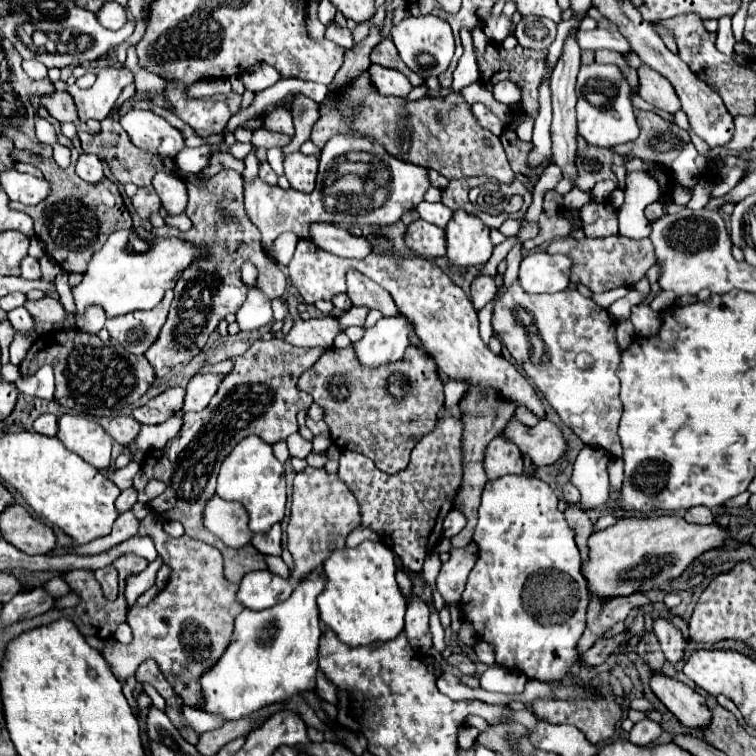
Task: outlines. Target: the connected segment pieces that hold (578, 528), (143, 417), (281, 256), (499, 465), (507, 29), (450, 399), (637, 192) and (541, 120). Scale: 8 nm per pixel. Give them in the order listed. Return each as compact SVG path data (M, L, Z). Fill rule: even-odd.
M576 505L568 507L568 509L564 511L564 517L566 517L568 525L570 525L570 527L574 529L574 533L576 533L576 545L578 545L578 549L580 549L580 553L582 553L582 561L588 561L588 539L590 539L590 535L594 533L594 523L592 523L590 517L588 517L582 509L578 509Z
M174 385L170 389L166 389L164 393L156 395L154 399L150 399L144 407L138 407L132 411L134 419L142 425L156 425L156 423L164 423L166 419L170 419L184 401L184 389Z
M282 233L274 245L272 245L272 251L274 251L274 257L278 259L280 265L288 265L292 255L294 255L294 247L298 243L298 237L294 233Z
M496 437L488 443L482 463L484 463L486 477L490 481L504 477L508 473L522 473L524 471L524 461L522 461L522 455L518 453L518 447L514 443L504 441L504 437Z
M490 15L490 19L484 23L482 29L484 29L486 37L488 37L490 41L494 41L494 43L504 41L506 35L514 31L512 21L510 21L508 17L504 17L504 15L500 15L500 17L492 17L492 15Z
M444 380L445 406L452 407L456 405L467 389L468 385L464 380Z
M630 173L626 177L626 199L618 209L620 235L630 239L642 239L650 233L650 221L644 217L646 205L660 199L658 183L646 173Z
M550 75L544 79L544 83L540 85L540 109L536 115L536 123L534 123L534 149L528 157L528 163L532 167L540 165L546 157L552 159L550 153L550 121L552 121L552 107L550 107Z

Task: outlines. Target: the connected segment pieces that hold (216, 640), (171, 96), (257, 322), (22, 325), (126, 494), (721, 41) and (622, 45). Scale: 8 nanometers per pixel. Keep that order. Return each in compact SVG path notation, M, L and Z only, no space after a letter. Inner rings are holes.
M148 513L140 521L138 535L150 535L154 539L156 551L160 553L164 563L168 563L172 567L172 573L170 573L170 579L168 579L166 587L152 599L150 605L146 605L146 607L134 605L128 611L128 625L132 627L132 633L134 633L132 643L120 646L116 639L106 639L104 649L102 649L102 657L106 659L106 663L108 663L110 671L114 673L114 677L118 677L123 681L134 676L139 665L148 657L156 659L156 663L160 665L166 681L172 685L176 695L182 697L182 701L186 705L190 705L194 709L200 709L200 705L204 703L200 677L206 671L210 671L216 665L216 661L220 659L220 655L224 655L224 651L228 649L228 645L232 641L232 631L234 631L234 619L244 609L242 603L236 597L238 585L232 585L232 583L228 583L224 579L222 555L220 555L220 551L216 547L210 547L210 545L206 545L206 543L202 543L198 539L192 539L188 535L182 535L178 539L168 537L162 531L162 523L156 519L156 513Z
M170 81L166 99L174 105L174 113L202 137L208 137L212 133L222 133L228 119L232 117L224 101L190 99L184 95L184 85L176 81Z
M252 289L248 293L248 299L236 313L236 323L240 325L240 331L254 331L262 329L264 325L270 325L272 323L270 299L260 291Z
M16 307L8 311L8 319L16 331L30 331L34 327L34 317L28 313L26 307Z
M134 487L124 489L124 491L120 493L120 497L116 499L116 511L118 511L118 513L124 513L124 511L132 509L134 503L136 503L136 489L134 489Z
M720 19L718 21L718 39L716 39L716 49L724 55L734 55L734 45L736 39L732 35L732 27L730 27L730 19Z
M594 29L590 31L578 30L576 34L577 43L580 43L580 49L612 49L618 53L628 53L630 51L630 43L628 39L624 39L618 31L610 33L604 29Z

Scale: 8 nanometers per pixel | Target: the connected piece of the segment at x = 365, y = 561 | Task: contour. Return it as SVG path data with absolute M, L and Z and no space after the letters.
M364 541L354 549L336 549L324 561L328 575L326 589L318 595L320 619L350 647L370 647L376 641L390 641L404 631L406 599L398 587L394 573L394 555L382 543Z

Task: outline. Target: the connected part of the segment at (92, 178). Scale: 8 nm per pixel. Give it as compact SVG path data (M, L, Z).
M80 153L80 159L78 159L78 175L84 181L88 181L88 183L98 183L104 177L102 161L96 155Z

